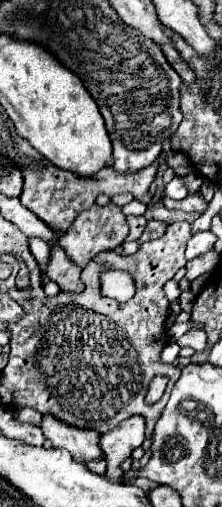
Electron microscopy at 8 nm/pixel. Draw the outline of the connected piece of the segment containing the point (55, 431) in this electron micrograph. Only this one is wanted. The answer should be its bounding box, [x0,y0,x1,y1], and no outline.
[41,416,103,462]

